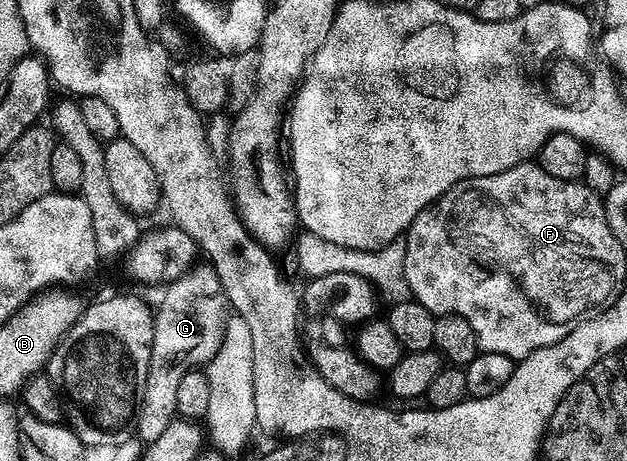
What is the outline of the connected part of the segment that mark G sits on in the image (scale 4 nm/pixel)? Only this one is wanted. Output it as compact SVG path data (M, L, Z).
M195 266L185 276L169 282L154 313L154 338L150 348L148 379L144 379L144 399L138 408L136 436L143 443L152 443L176 419L176 395L180 379L188 371L209 365L220 351L224 335L228 302L220 279L213 267Z

